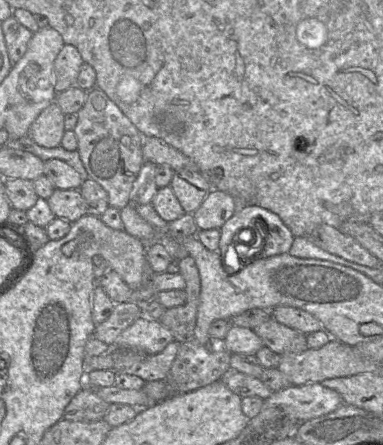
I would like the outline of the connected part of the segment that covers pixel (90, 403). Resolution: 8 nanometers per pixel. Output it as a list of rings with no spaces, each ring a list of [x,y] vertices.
[[[85,385],[66,406],[63,418],[80,422],[98,421],[104,418],[109,405],[94,388]]]

